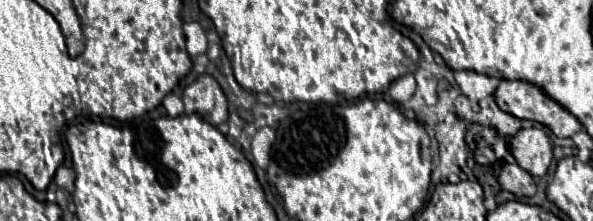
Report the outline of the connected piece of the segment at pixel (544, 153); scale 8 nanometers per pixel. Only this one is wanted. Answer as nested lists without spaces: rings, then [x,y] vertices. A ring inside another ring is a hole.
[[[527,128],[519,130],[511,140],[511,154],[523,170],[535,178],[541,178],[547,174],[553,160],[553,146],[541,128]]]

